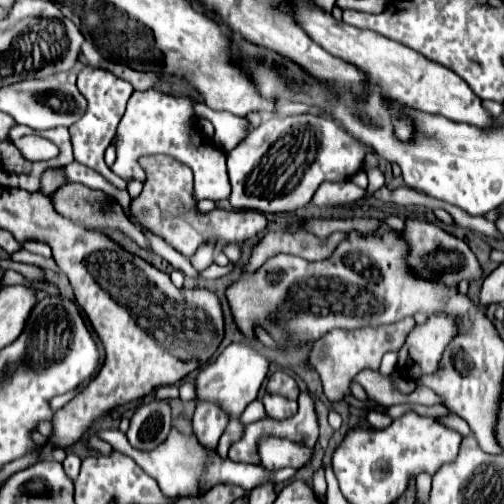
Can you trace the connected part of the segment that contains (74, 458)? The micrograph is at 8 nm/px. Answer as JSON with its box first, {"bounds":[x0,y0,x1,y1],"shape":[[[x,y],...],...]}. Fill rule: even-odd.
{"bounds":[63,452,81,480],"shape":[[[69,452],[67,458],[65,458],[65,462],[63,462],[63,468],[65,468],[65,474],[67,474],[71,480],[77,480],[79,468],[81,468],[81,458],[79,458],[77,454]]]}

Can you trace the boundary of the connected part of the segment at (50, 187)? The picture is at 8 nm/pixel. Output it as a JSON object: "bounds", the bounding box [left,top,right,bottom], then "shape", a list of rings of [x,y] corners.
{"bounds":[39,168,69,196],"shape":[[[49,168],[49,170],[45,170],[43,176],[41,176],[41,188],[39,188],[39,192],[51,196],[57,188],[61,188],[61,186],[65,186],[65,184],[69,184],[69,180],[65,178],[63,168]]]}

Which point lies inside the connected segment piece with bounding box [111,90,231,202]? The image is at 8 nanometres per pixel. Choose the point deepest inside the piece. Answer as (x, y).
(155, 123)

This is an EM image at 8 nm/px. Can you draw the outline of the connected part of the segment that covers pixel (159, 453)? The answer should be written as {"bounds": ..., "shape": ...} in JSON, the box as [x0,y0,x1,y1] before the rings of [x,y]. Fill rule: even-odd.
{"bounds":[99,428,295,498],"shape":[[[171,428],[167,440],[149,452],[131,448],[127,436],[119,430],[99,430],[99,438],[109,442],[113,446],[113,450],[133,458],[137,462],[137,466],[159,484],[161,492],[171,498],[191,496],[195,492],[209,492],[209,488],[213,488],[217,484],[233,484],[233,486],[241,486],[245,492],[251,492],[253,488],[257,488],[265,482],[279,484],[279,482],[289,480],[295,474],[293,468],[281,468],[281,470],[271,472],[271,470],[263,470],[253,464],[243,464],[243,462],[233,462],[229,458],[221,458],[215,450],[207,450],[201,442],[197,442],[195,434],[183,434],[177,428]]]}

